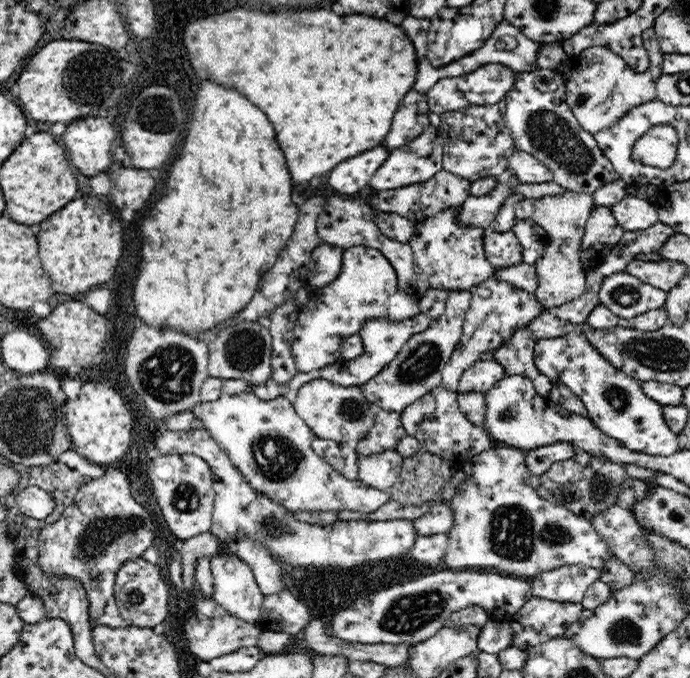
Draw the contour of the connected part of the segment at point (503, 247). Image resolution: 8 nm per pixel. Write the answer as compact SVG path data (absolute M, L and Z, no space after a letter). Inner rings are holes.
M488 231L483 237L488 262L495 268L508 268L522 263L522 245L513 231Z

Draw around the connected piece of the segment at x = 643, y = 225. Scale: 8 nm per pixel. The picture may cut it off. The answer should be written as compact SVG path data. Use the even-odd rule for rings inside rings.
M626 196L620 203L611 206L612 215L624 231L646 230L659 222L654 203Z

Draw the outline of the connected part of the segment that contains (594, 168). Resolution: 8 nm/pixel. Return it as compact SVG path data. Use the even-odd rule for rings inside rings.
M534 69L526 74L516 73L516 84L513 90L508 92L506 98L502 100L501 112L516 148L529 153L544 164L553 173L554 183L558 184L560 188L564 188L565 191L592 195L598 188L618 178L618 174L614 171L610 158L602 153L601 148L598 148L597 140L594 140L592 133L586 132L581 127L576 113L568 108L565 96L566 84L564 84L562 75L557 70Z

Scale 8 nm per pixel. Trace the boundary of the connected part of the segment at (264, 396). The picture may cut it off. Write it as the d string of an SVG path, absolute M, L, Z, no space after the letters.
M418 313L413 317L404 317L403 320L393 320L383 315L382 317L368 317L363 321L359 335L362 337L363 352L354 360L339 360L336 364L330 364L326 368L315 369L312 372L296 372L296 376L283 386L278 385L272 379L262 384L253 385L253 392L260 400L272 400L280 397L286 390L298 390L303 384L314 379L326 379L341 384L343 387L362 387L372 380L385 366L388 366L394 357L402 350L402 347L412 336L424 332L433 321L431 316Z

